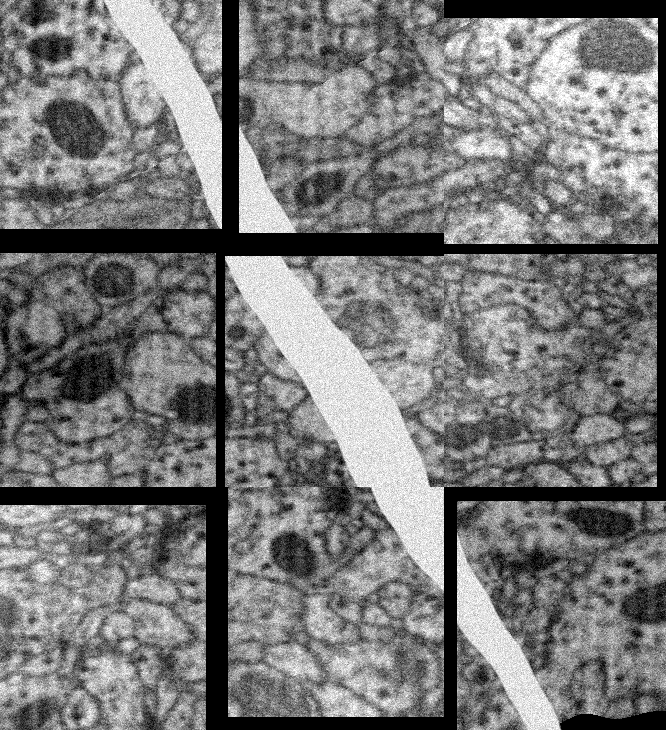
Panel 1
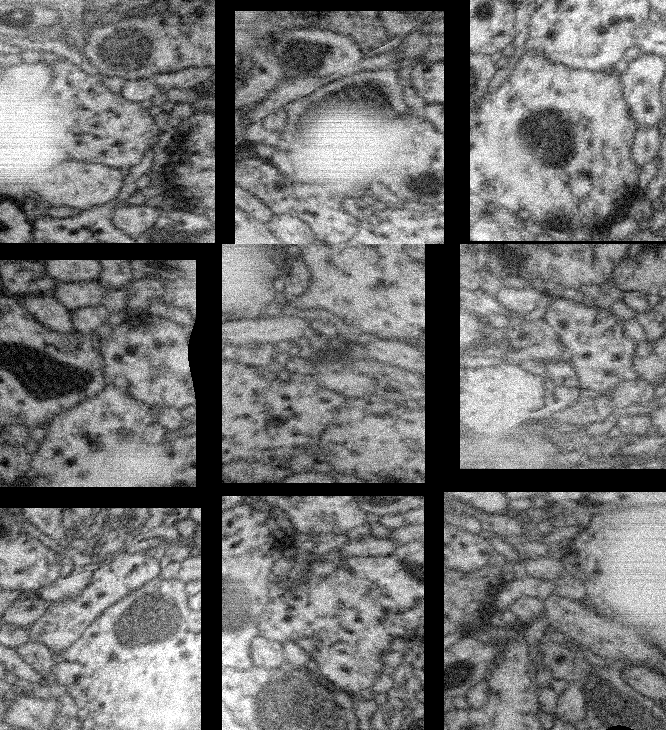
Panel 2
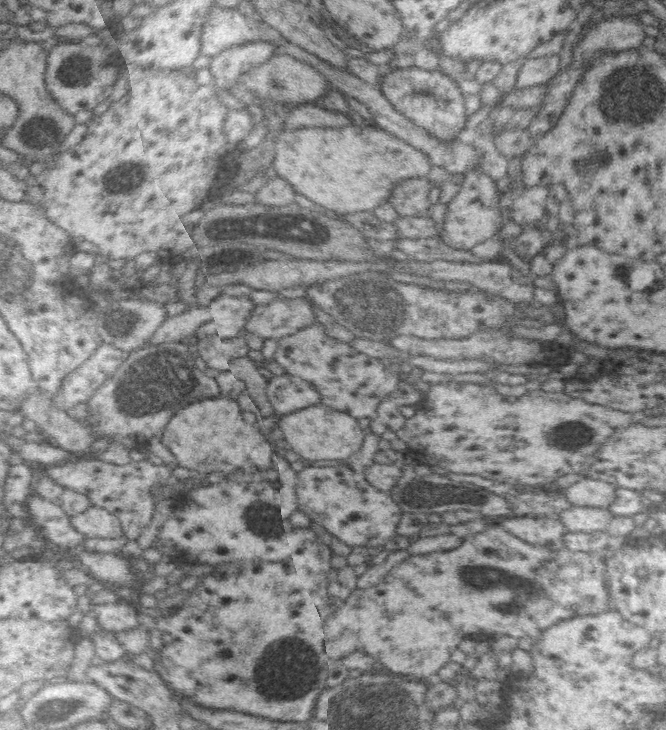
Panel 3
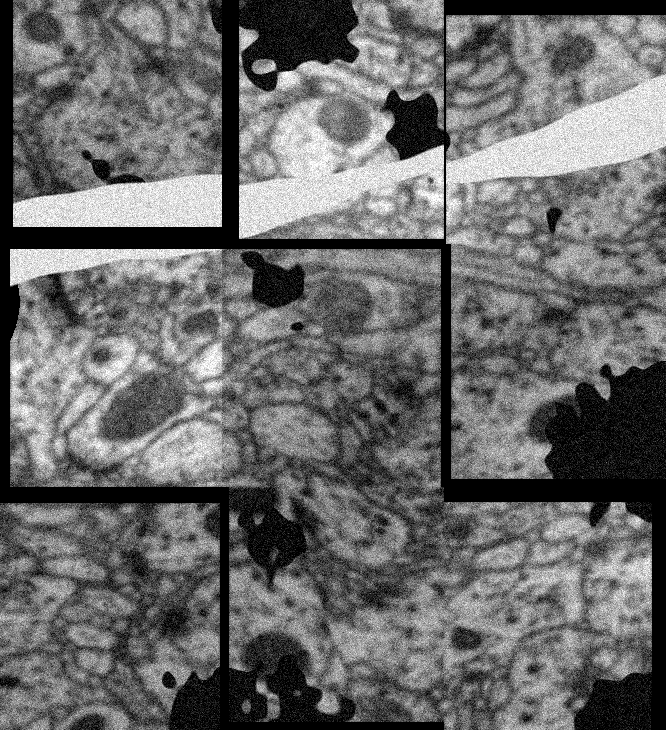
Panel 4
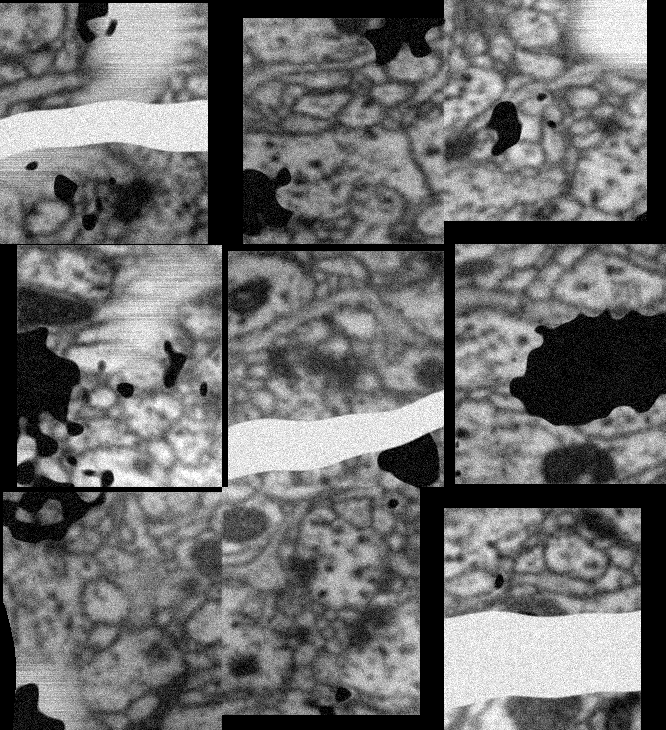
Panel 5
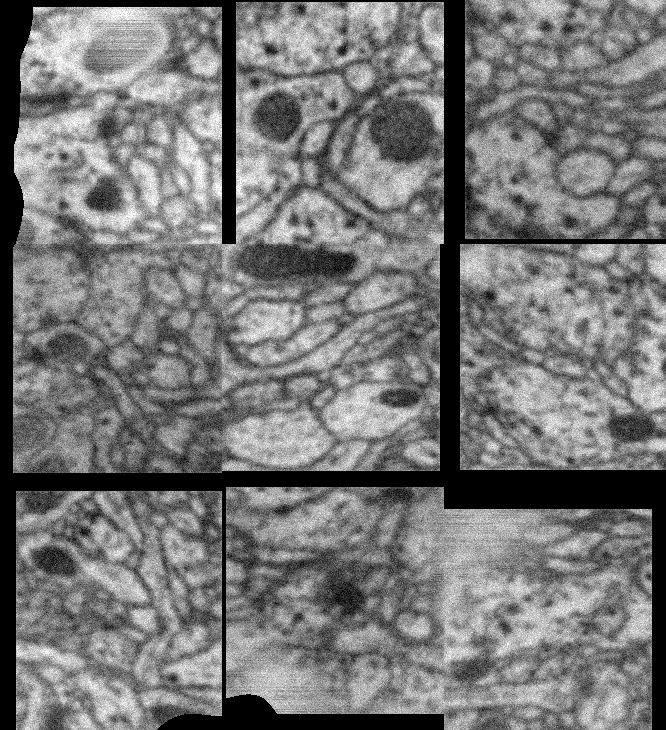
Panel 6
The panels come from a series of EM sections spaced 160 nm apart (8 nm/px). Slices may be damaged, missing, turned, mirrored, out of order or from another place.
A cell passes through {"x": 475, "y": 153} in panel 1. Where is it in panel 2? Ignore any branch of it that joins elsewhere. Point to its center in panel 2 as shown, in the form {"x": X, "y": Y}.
{"x": 25, "y": 713}

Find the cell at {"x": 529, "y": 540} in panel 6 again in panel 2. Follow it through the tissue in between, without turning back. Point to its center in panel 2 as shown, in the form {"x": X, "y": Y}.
{"x": 53, "y": 315}

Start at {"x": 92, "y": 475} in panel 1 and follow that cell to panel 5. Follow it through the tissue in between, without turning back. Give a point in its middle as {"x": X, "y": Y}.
{"x": 545, "y": 67}

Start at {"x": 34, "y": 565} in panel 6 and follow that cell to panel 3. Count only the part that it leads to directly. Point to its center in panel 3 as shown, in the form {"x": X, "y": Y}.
{"x": 122, "y": 616}

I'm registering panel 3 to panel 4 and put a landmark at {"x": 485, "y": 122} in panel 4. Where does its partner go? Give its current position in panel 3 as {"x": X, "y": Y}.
{"x": 546, "y": 141}

